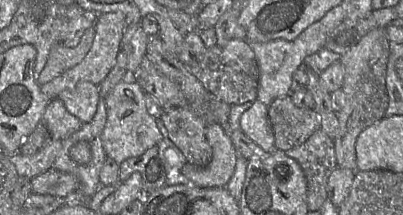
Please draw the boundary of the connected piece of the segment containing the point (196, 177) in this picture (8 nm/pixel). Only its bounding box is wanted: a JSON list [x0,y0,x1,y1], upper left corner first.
[182,122,237,187]

